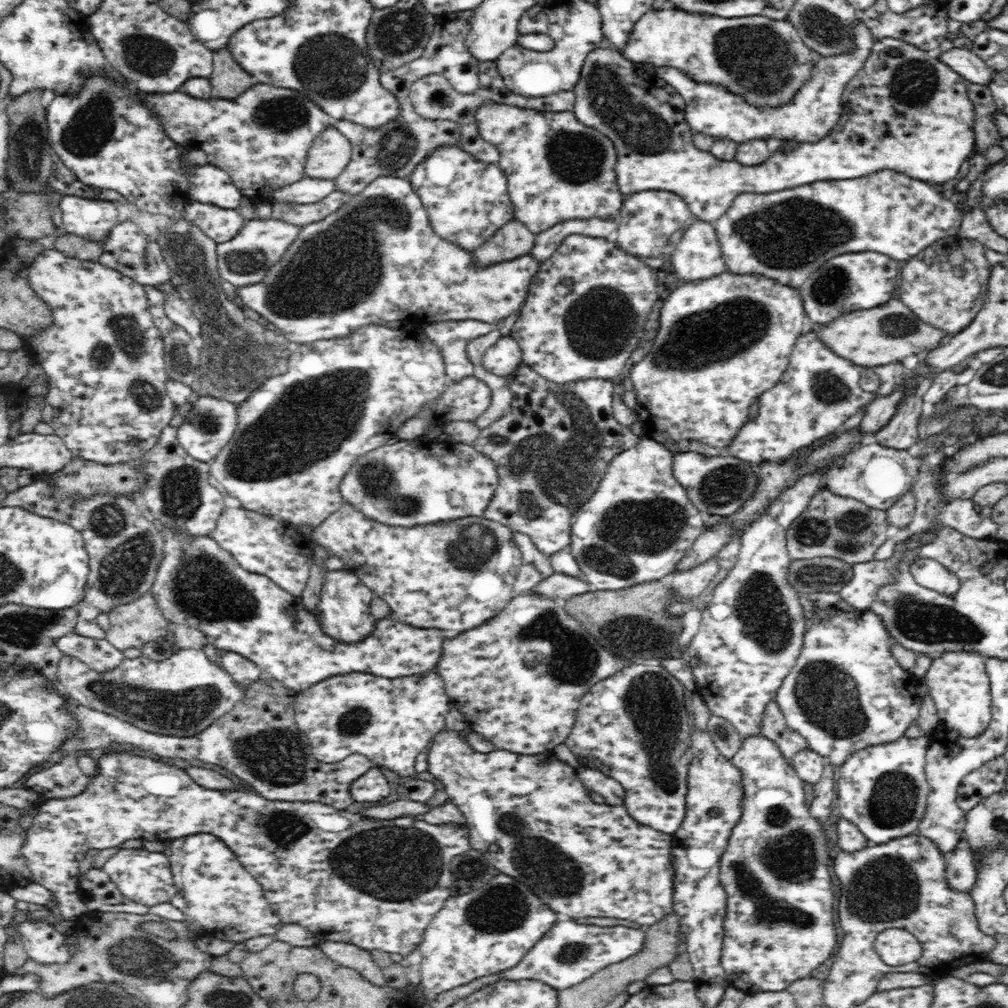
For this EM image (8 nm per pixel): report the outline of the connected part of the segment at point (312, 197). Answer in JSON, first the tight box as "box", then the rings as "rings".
{"box":[273,177,336,203],"rings":[[[304,177],[302,180],[273,192],[273,202],[315,203],[336,191],[334,180]]]}

